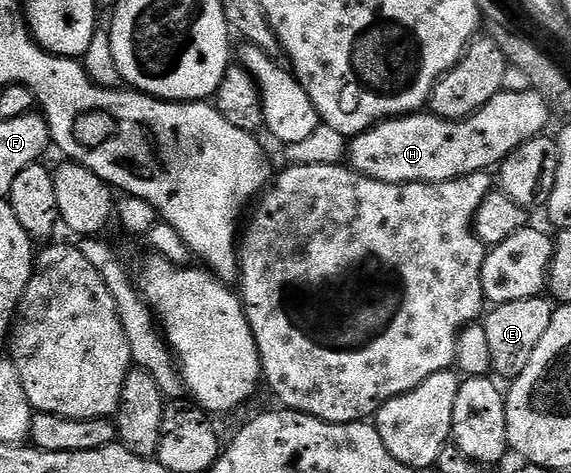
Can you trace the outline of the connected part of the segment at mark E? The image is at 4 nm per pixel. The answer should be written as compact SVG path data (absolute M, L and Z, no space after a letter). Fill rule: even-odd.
M533 295L524 297L524 301L493 304L485 312L481 326L488 337L490 370L499 380L513 381L520 377L520 373L524 373L528 360L532 358L532 352L536 350L536 345L540 345L540 337L544 337L548 325L552 325L555 310L555 304L549 298Z

